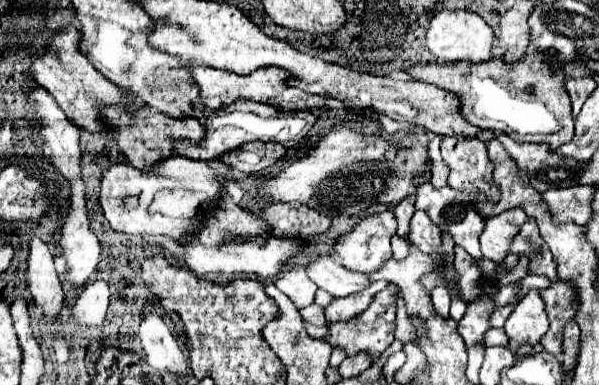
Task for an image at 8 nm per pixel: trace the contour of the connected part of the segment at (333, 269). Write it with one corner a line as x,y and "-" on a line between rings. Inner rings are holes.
319,255
307,265
305,271
319,289
325,289
333,297
347,297
369,287
367,275
349,271
347,267
339,265
333,255

